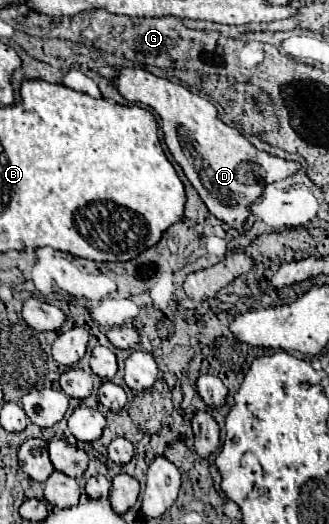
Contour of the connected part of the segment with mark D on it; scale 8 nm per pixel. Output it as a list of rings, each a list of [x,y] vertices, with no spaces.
[[[117,68],[113,84],[125,100],[151,106],[165,120],[161,124],[165,144],[183,168],[187,180],[209,212],[237,230],[243,228],[243,222],[249,216],[249,204],[261,196],[265,184],[283,180],[301,168],[297,162],[281,160],[257,150],[235,128],[229,128],[217,118],[217,110],[209,100],[189,92],[181,84],[157,78],[143,68]]]

